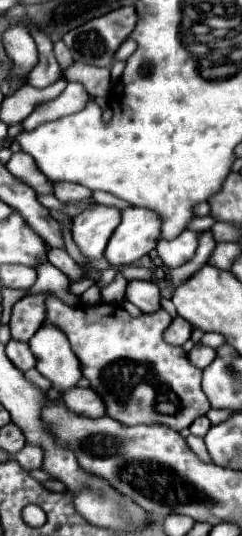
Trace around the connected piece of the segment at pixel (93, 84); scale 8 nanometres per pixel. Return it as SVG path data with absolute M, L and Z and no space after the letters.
M74 61L70 67L62 69L62 79L66 79L68 83L72 83L72 81L82 83L84 89L92 97L106 97L112 87L108 67L94 67L94 65L86 65L86 63L78 63L78 61Z

